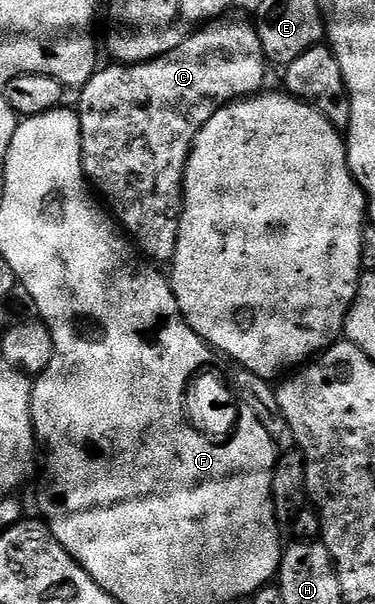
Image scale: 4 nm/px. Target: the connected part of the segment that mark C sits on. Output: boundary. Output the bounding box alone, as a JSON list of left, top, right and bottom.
[75,16,270,264]

